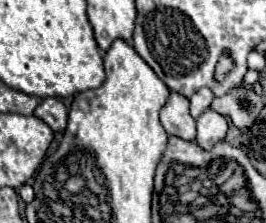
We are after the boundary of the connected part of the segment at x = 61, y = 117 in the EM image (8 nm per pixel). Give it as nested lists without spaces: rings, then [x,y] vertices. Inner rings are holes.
[[[47,97],[43,99],[43,103],[35,109],[35,117],[39,117],[41,121],[45,121],[53,133],[63,133],[65,131],[65,125],[67,125],[67,107],[55,99],[55,97]]]

